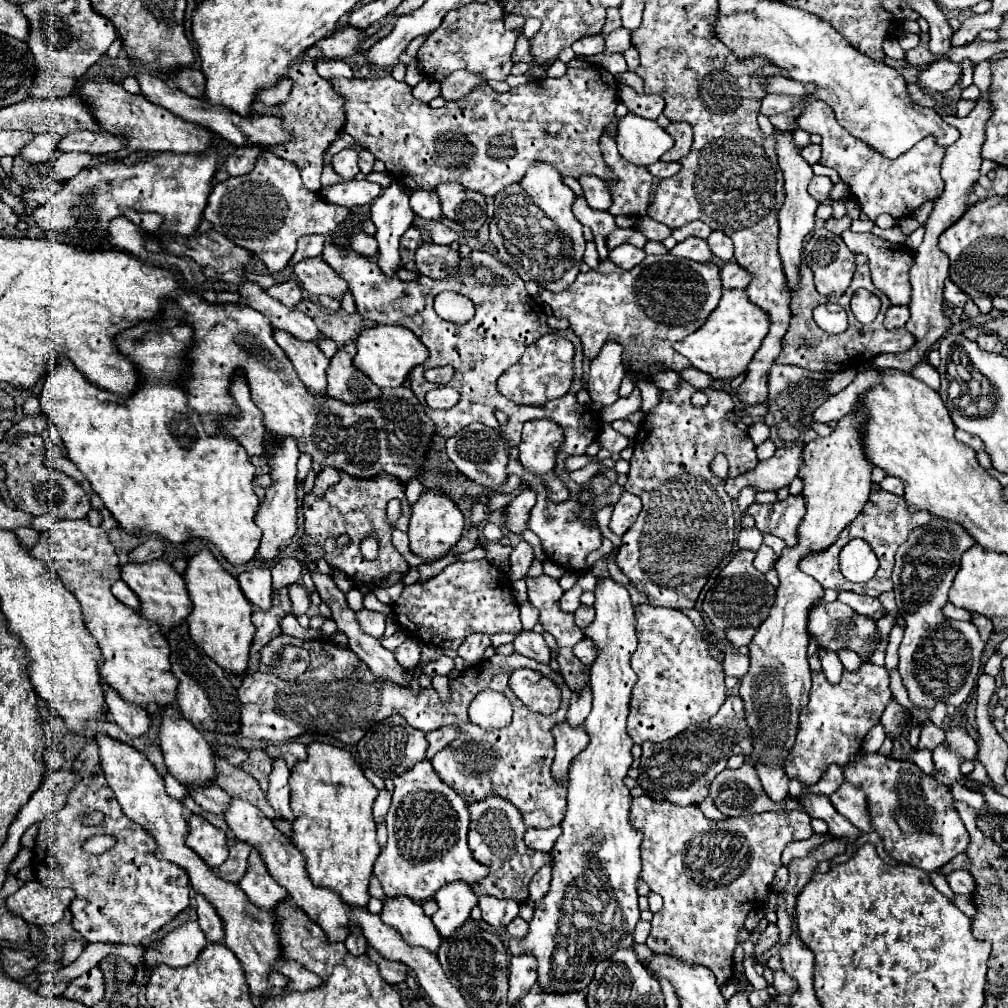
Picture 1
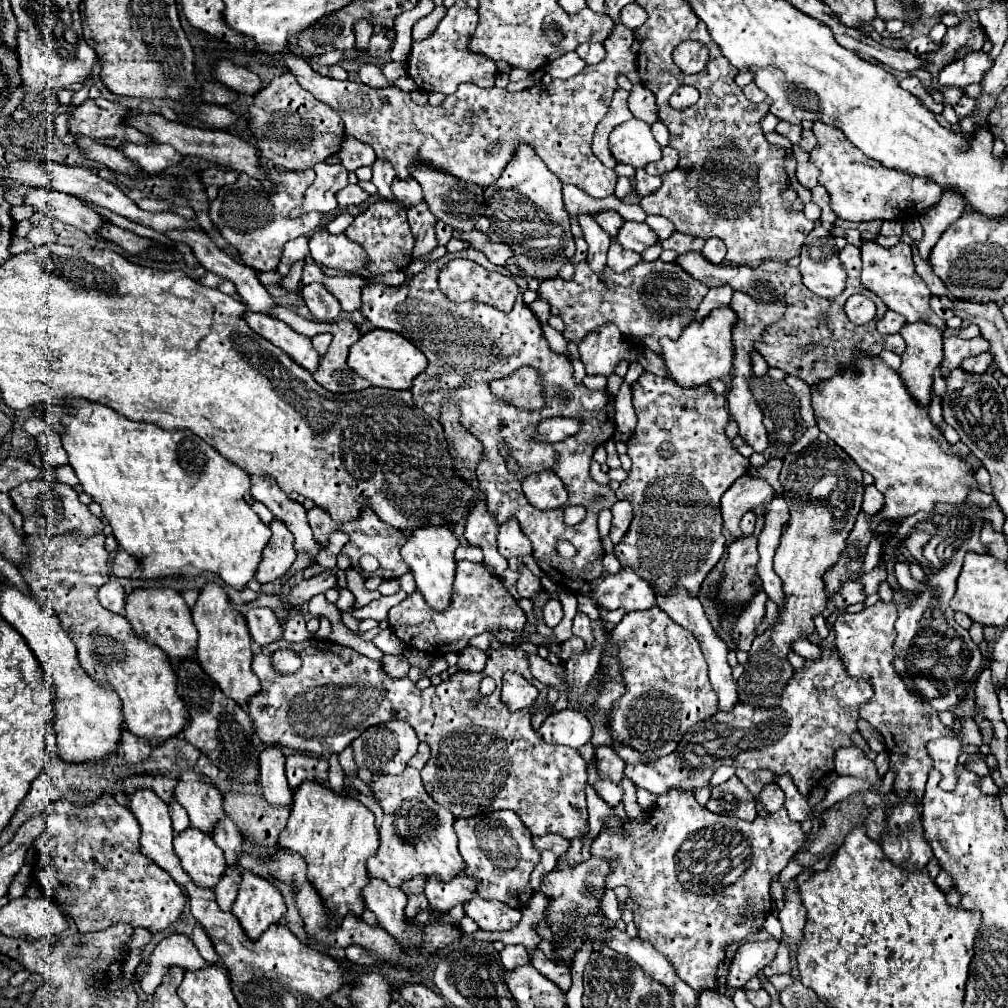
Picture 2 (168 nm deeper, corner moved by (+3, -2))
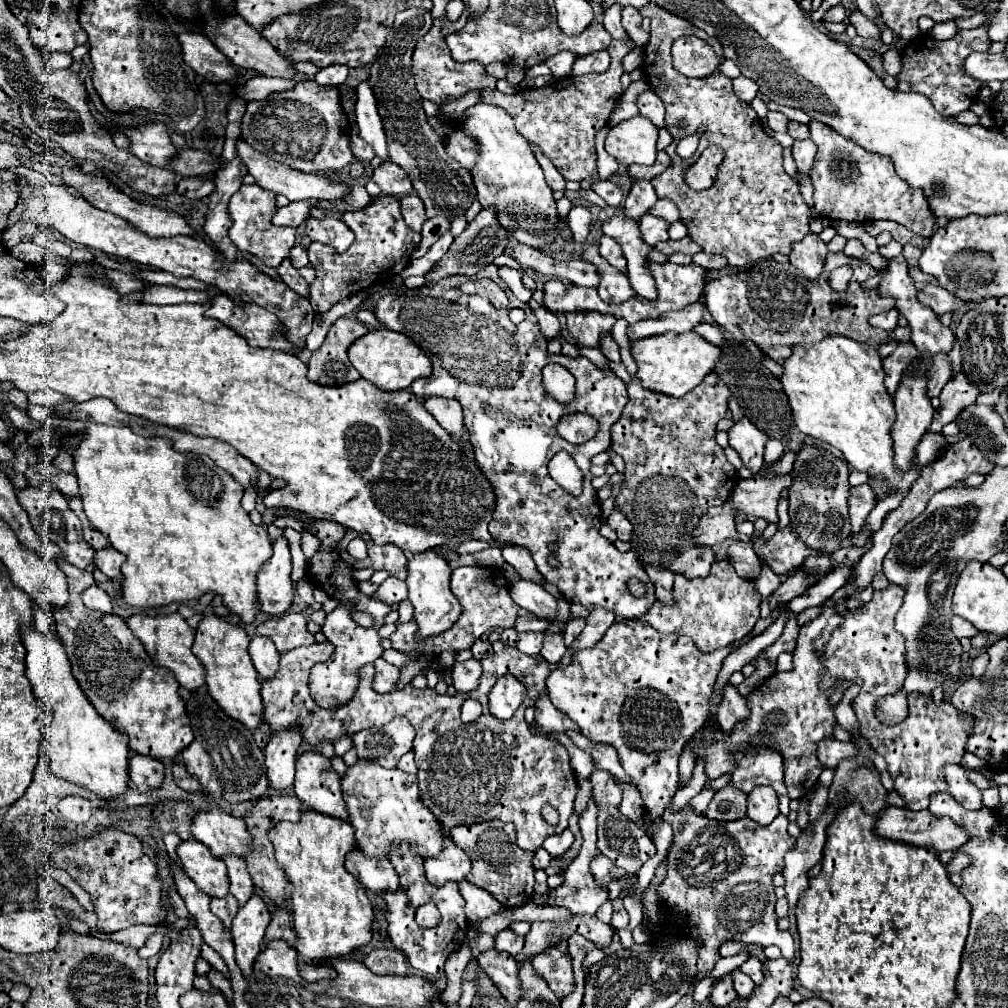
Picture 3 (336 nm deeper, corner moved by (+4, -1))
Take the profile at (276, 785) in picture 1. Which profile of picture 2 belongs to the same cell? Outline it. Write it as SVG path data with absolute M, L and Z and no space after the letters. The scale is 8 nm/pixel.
M267 748L259 754L261 794L271 806L289 806L293 790L285 776L285 756L279 748Z

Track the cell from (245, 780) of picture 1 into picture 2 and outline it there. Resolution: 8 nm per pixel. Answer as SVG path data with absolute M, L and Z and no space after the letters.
M229 792L223 796L223 810L231 816L243 836L261 844L267 852L277 846L277 838L287 824L291 808L269 808L253 794Z

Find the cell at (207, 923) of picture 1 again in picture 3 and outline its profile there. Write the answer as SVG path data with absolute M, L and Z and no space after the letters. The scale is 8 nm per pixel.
M210 967L210 973L208 973L208 981L226 997L226 1001L228 1001L228 1005L232 1005L232 987L230 987L230 981L222 975L222 973L218 973L214 967Z

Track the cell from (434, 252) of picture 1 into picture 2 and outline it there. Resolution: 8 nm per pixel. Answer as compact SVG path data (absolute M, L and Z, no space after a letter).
M421 202L417 206L411 206L407 210L407 216L409 216L411 232L415 236L413 260L421 260L423 256L431 254L439 246L437 236L435 236L437 218L433 218L433 214L429 214L429 208L425 206L425 202Z

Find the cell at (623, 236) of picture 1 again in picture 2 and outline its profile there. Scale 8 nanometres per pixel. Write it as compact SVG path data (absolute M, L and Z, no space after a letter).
M625 222L619 230L619 234L615 236L615 242L621 244L627 250L633 252L643 252L645 248L653 246L657 242L653 230L647 224L637 224L637 222Z

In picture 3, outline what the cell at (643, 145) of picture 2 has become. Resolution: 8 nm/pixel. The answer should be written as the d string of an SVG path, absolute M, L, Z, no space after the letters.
M642 115L620 121L606 137L606 151L622 165L652 165L656 161L658 129Z

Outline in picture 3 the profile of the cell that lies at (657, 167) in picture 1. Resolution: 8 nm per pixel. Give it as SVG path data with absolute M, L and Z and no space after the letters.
M636 181L630 189L630 195L624 203L624 215L632 217L632 221L640 221L644 213L648 213L656 203L656 193L650 181Z

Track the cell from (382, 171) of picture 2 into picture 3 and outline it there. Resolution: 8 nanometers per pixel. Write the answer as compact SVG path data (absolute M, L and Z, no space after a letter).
M368 81L360 83L356 87L356 125L360 129L360 137L368 141L376 155L384 161L388 161L388 145L386 145L386 135L382 129L382 119L376 109L376 97L368 85Z

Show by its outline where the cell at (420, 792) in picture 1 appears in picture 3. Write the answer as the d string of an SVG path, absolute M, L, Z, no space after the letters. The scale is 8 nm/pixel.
M358 759L356 765L348 767L342 777L342 797L346 801L346 809L350 813L350 823L356 829L356 843L364 851L366 857L388 857L390 849L394 847L392 841L410 841L412 851L428 857L436 855L442 849L442 825L434 819L430 809L426 809L418 797L418 783L416 775L402 773L400 769L384 769L376 765L376 761L362 761Z

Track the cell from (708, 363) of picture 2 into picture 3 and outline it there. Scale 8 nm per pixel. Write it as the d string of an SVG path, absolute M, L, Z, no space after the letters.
M664 333L658 337L648 337L630 343L630 353L636 361L636 377L644 385L644 389L652 389L656 393L664 393L670 397L682 397L692 391L706 373L712 373L716 361L720 359L720 347L708 343L698 333Z

